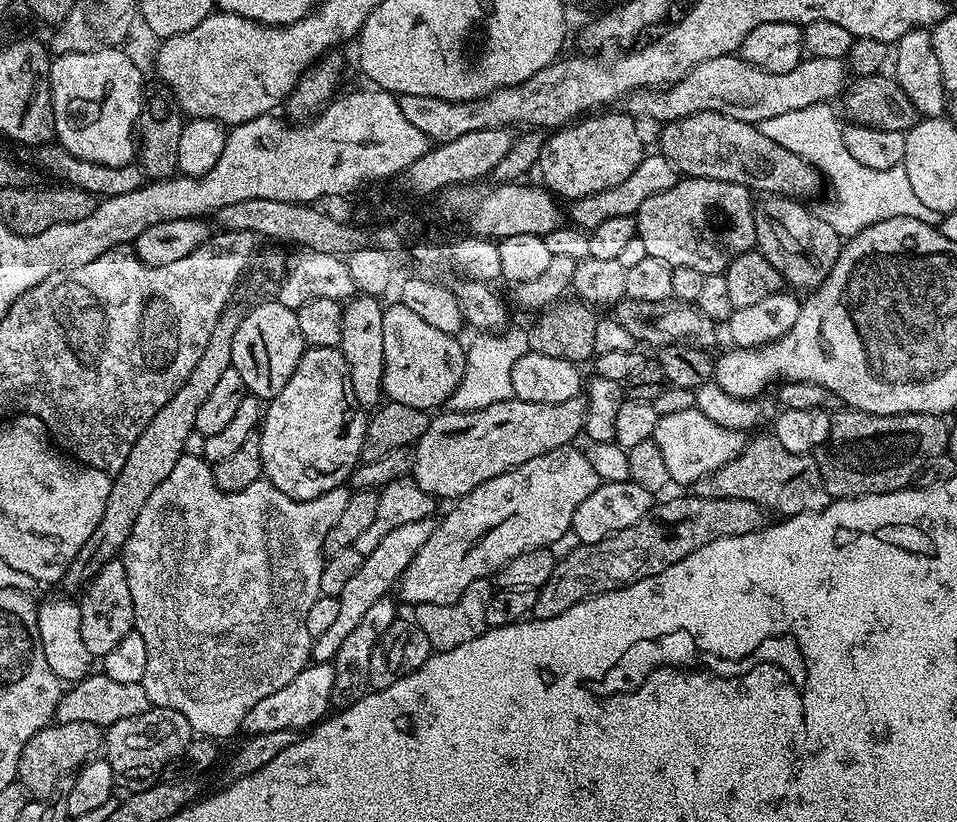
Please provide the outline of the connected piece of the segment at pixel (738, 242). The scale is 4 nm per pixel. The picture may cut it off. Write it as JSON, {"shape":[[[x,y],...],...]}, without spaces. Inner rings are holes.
{"shape":[[[706,178],[677,179],[670,190],[662,190],[662,194],[654,194],[654,198],[646,198],[642,206],[636,211],[636,234],[646,246],[648,255],[662,258],[662,262],[678,266],[691,266],[702,275],[715,276],[723,273],[724,269],[743,252],[751,252],[757,247],[756,235],[757,209],[752,209],[753,193],[746,186],[734,182],[718,182]]]}

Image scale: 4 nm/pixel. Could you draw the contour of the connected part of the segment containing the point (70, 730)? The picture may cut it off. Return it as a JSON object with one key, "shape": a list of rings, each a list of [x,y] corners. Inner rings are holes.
{"shape":[[[55,722],[38,730],[20,755],[16,775],[18,783],[32,798],[48,798],[60,784],[64,775],[75,773],[103,749],[105,729],[94,726],[94,722]]]}

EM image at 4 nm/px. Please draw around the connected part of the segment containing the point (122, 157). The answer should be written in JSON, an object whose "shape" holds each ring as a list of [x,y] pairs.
{"shape":[[[121,47],[94,50],[90,54],[67,52],[56,56],[48,70],[48,86],[52,89],[55,139],[60,147],[74,154],[74,158],[111,168],[133,163],[134,129],[137,127],[141,109],[146,104],[144,78],[145,73],[126,58]]]}

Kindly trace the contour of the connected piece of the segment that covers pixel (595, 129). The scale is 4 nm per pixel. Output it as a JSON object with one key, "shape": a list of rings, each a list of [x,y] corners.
{"shape":[[[616,110],[589,115],[571,126],[553,131],[545,139],[538,161],[543,187],[571,202],[598,194],[598,190],[610,190],[610,186],[618,186],[618,182],[626,182],[626,178],[634,174],[638,162],[644,160],[646,145],[638,138],[635,119],[627,111],[612,111]]]}

